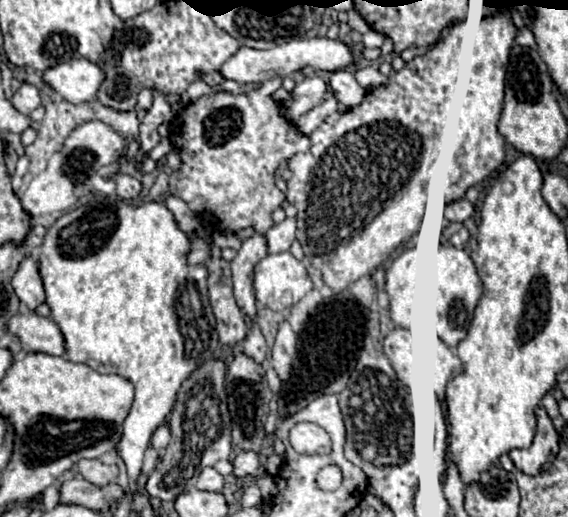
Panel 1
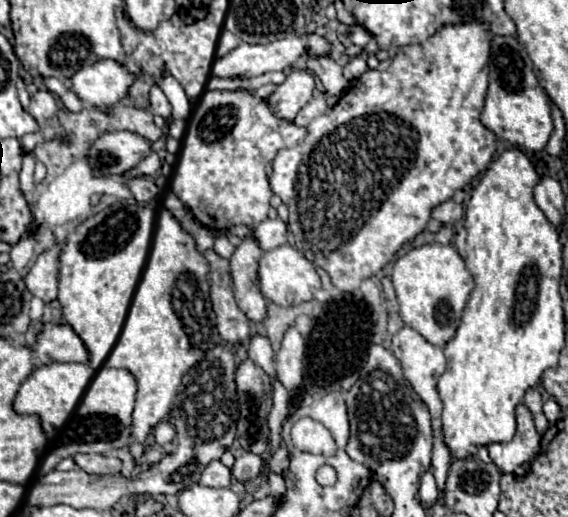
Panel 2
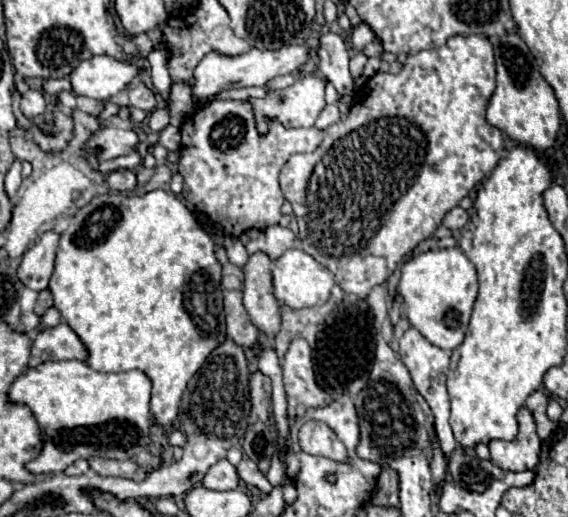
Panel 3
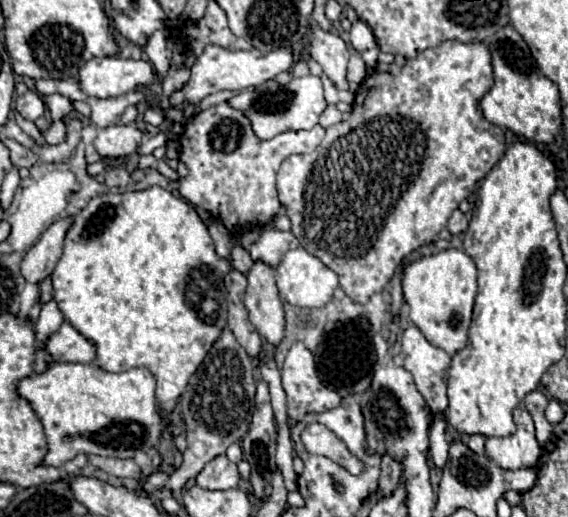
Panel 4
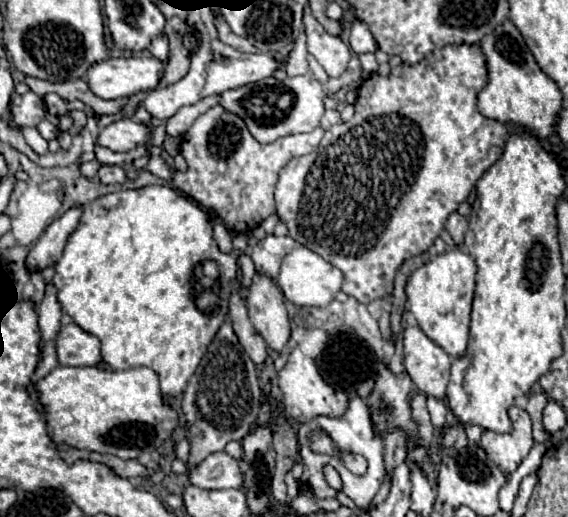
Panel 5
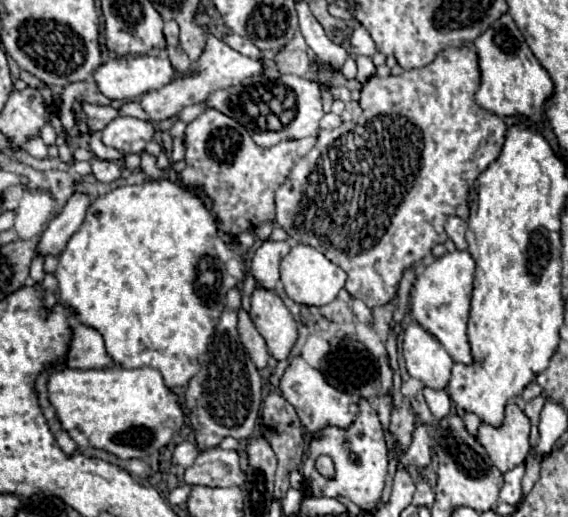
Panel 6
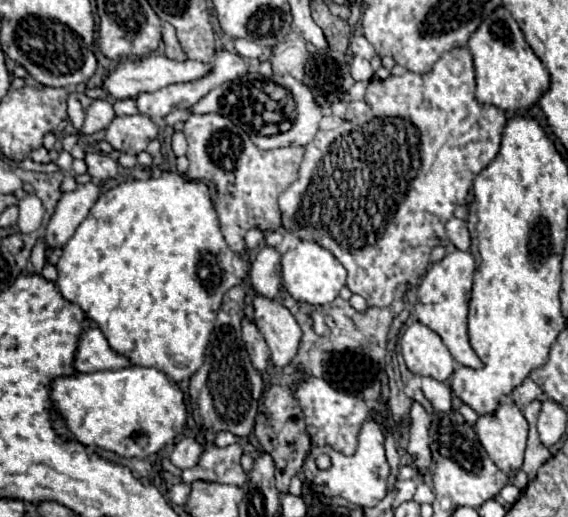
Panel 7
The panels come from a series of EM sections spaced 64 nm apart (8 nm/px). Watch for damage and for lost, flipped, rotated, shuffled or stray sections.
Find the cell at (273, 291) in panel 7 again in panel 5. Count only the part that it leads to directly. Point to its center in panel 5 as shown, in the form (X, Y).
(267, 256)

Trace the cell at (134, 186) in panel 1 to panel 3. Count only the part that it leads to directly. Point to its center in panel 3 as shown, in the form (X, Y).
(120, 180)

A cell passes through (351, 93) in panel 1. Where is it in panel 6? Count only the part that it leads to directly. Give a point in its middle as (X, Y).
(333, 56)

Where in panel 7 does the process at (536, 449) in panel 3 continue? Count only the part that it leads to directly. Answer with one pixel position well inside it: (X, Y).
(505, 437)

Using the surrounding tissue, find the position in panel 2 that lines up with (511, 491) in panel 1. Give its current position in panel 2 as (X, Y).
(493, 488)

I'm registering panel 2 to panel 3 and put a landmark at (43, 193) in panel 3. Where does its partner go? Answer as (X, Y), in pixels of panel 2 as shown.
(55, 198)

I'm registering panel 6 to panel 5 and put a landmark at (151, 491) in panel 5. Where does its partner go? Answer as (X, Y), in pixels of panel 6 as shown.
(151, 491)

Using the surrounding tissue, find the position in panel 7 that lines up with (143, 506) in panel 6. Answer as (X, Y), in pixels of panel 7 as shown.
(143, 506)

